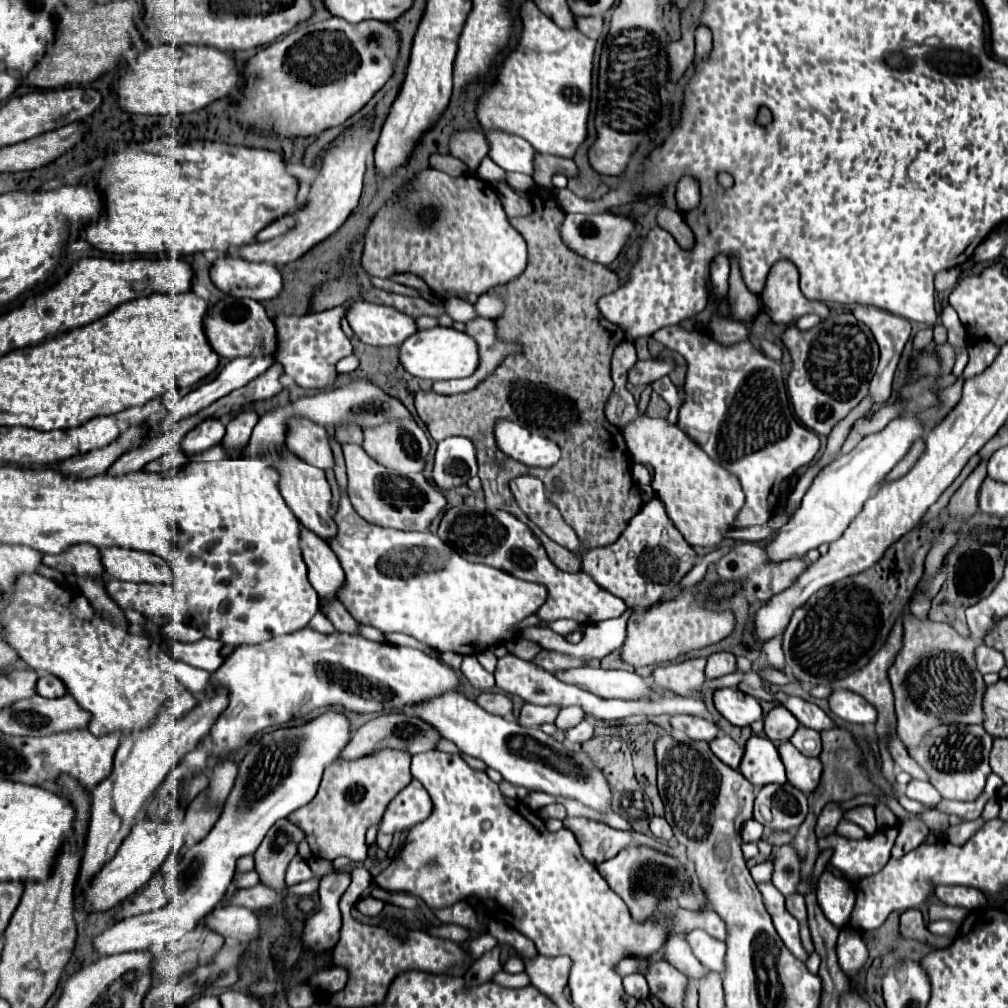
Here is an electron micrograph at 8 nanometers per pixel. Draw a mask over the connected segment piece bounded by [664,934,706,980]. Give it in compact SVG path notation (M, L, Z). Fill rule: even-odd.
M674 934L668 938L668 942L664 944L664 954L666 960L678 968L680 972L684 972L686 976L698 980L702 974L706 974L706 968L698 962L698 958L690 952L690 946L684 938L684 934Z

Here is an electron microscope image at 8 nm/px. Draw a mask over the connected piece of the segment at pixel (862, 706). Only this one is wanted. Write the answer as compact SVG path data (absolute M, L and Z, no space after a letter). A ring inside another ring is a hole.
M834 690L828 698L828 704L830 704L830 710L846 722L854 722L854 724L876 722L876 708L868 704L862 696L850 690Z

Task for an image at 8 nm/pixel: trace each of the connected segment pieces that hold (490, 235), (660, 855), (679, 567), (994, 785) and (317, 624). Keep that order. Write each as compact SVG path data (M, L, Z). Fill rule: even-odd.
M426 168L416 174L416 178L410 180L400 194L394 194L390 200L384 202L370 224L364 242L362 266L370 276L388 278L392 274L412 272L426 280L426 284L436 292L456 290L480 296L486 294L490 288L516 278L526 268L526 242L520 232L510 226L494 188L476 176L452 178L434 168ZM420 206L434 206L436 218L432 222L418 220Z
M648 846L624 848L614 858L596 864L596 870L602 874L602 878L606 878L610 888L626 902L634 920L644 920L652 916L658 898L678 900L678 894L682 894L682 882L686 882L686 878L692 878L690 872L674 856Z
M658 498L642 506L630 520L622 536L608 546L586 550L582 554L582 570L588 572L602 588L622 598L628 608L650 608L662 594L670 592L686 572L690 572L696 552L672 526L666 510Z
M990 774L990 776L988 776L988 782L986 782L986 788L984 788L984 792L982 792L982 798L978 798L978 802L984 804L984 798L992 798L1002 784L1004 784L1002 778L998 778L996 774Z
M320 612L308 622L308 626L312 628L312 630L316 630L316 632L326 632L326 634L332 634L334 632L334 626L326 620L326 616L322 616Z

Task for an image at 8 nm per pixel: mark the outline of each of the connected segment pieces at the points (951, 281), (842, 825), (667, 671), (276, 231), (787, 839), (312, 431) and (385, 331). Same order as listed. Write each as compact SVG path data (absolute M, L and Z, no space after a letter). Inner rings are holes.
M958 268L940 272L940 274L936 276L936 290L938 290L938 292L942 292L942 290L952 290L952 288L956 286L958 278L960 278L960 270L958 270Z
M845 819L839 822L836 833L849 839L862 839L867 836L866 833L863 833L863 829L860 826Z
M688 658L682 662L670 662L666 666L656 666L652 672L654 684L666 690L672 690L680 696L702 698L700 686L706 682L704 676L704 658Z
M286 214L286 218L278 218L278 222L272 222L270 226L266 226L266 230L262 230L262 232L258 232L258 242L266 242L266 240L272 240L274 236L280 236L280 234L284 234L288 228L292 228L294 226L294 216L292 214Z
M772 831L766 840L773 846L781 846L792 842L793 836L786 831Z
M294 422L290 426L290 438L286 438L286 448L316 468L326 470L334 466L326 430L314 426L314 422Z
M366 300L352 302L344 318L354 334L370 346L400 346L416 332L416 324L410 316L390 306L372 304Z

